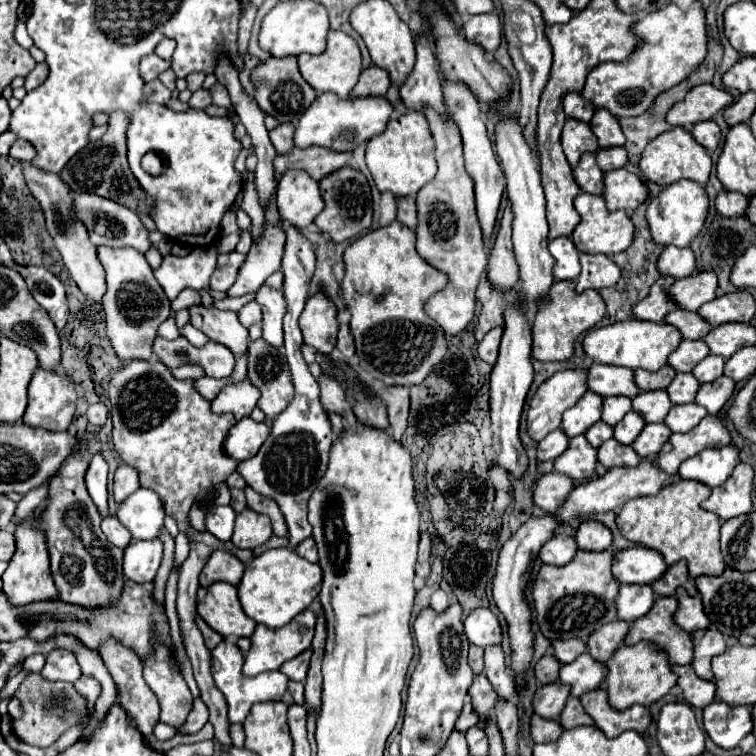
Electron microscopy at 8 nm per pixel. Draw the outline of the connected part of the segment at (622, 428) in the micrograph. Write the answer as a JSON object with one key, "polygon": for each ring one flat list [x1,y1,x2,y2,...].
{"polygon":[[632,410,620,420,620,424,614,426,614,438,620,444,632,444,644,426,646,426,644,418]]}

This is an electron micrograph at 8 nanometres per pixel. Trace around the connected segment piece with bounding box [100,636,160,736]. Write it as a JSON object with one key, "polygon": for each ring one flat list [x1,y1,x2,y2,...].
{"polygon":[[106,638,102,644,100,644,100,658,104,660,104,666,108,668,110,676,114,678,116,682,116,688,118,688,118,704,120,708,126,708,124,712,136,722,138,730,144,734,144,736,150,736,154,726,158,724,158,712,160,712,160,706,158,706,158,700,154,696,154,692,148,688,148,684,144,684,144,678,142,678,142,660,138,658,138,654,120,644,116,638]]}

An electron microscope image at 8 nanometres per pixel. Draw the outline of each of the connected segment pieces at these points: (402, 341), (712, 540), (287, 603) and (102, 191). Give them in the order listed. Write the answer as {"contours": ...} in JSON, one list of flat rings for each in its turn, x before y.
{"contours":[[[392,222,384,228,372,230,366,236,352,242,344,252,346,276,340,284,344,302,352,312,350,332,356,342,356,356,360,358,360,368,372,378,392,386,414,386,424,380,434,366,446,354,446,340,442,328,424,312,426,300,436,294,446,284,446,274,438,272,430,264,426,264,416,252,416,234,400,222]],[[678,480,664,486,654,496,640,496,628,500,616,514,616,526,630,542,652,548,664,556,670,566,678,560,688,562,690,578,696,576,718,576,724,572,724,560,720,554,720,518,700,508,700,502,710,496,710,488,696,480]],[[276,548,276,550,266,550,264,554,252,558,238,586,238,598,242,610,252,620,256,620,258,624,266,624,270,628,280,628,312,604,312,600,318,596,316,586,320,582,322,582,320,564,304,560,294,550]],[[116,110,110,114,108,130,106,134,90,142,86,148,82,148,60,172,60,178,70,186,72,192,92,192,110,200,116,200,124,204,126,208,140,208,144,214,148,214,150,200,144,192,140,192,140,184,134,178,134,174,128,168,126,160,126,128,128,128,128,114]]]}

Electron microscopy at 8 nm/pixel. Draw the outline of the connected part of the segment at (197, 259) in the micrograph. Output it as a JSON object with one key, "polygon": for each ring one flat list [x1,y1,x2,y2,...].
{"polygon":[[214,246,196,248,188,256,168,254,154,270,154,276,170,300,174,300,184,288,210,290,208,284,216,268,216,256,218,252]]}

